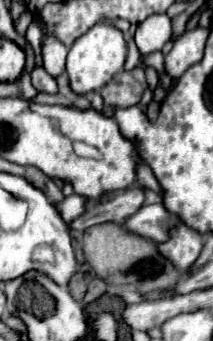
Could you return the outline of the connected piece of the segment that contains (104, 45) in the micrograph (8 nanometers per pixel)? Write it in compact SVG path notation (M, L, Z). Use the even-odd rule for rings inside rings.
M96 23L82 37L78 37L68 51L66 73L72 91L78 95L86 95L102 89L114 77L114 73L122 71L124 61L126 61L126 41L122 37L122 31L110 23Z

